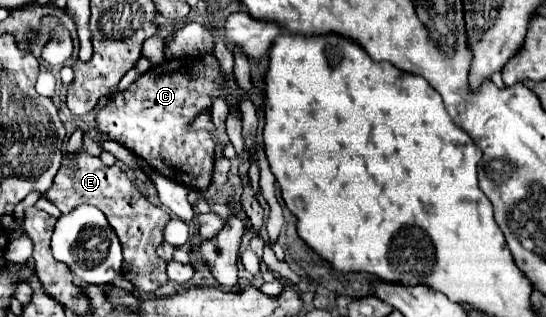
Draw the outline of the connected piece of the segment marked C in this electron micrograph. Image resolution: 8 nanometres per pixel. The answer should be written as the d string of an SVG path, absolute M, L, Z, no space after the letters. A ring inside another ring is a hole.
M214 53L166 59L136 79L134 87L130 85L106 101L96 115L96 131L100 137L130 149L160 175L196 191L206 191L212 181L216 143L208 131L190 131L188 125L202 111L212 109L214 99L224 99L228 105L240 109L242 95L244 91L238 87L234 75L222 73ZM224 85L228 87L228 99L222 91Z

